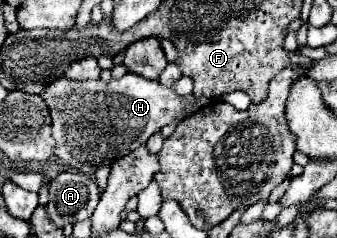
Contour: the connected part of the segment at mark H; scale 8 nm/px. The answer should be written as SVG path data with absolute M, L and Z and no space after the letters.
M125 74L111 82L75 82L59 76L59 80L51 80L41 96L51 112L51 132L57 142L55 156L83 174L95 174L97 168L109 166L145 144L151 134L171 124L187 102L197 102L199 106L209 102L209 98L195 98L193 94L181 98L173 88L139 74Z

